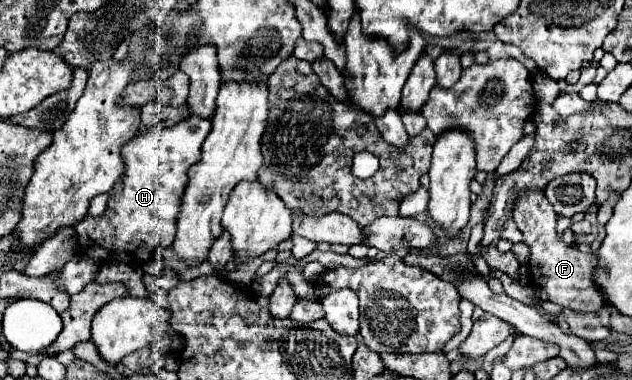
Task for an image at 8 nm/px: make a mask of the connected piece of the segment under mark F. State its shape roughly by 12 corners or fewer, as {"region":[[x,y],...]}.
{"region":[[543,190],[515,196],[529,284],[549,302],[595,312],[597,258],[557,237]]}

